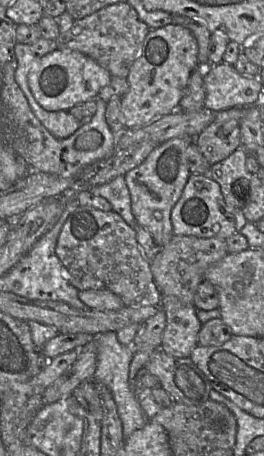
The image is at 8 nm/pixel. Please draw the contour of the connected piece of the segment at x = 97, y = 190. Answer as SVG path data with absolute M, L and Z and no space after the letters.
M124 175L117 176L112 181L88 188L95 196L105 198L124 221L135 230L135 217L131 209L131 199Z

